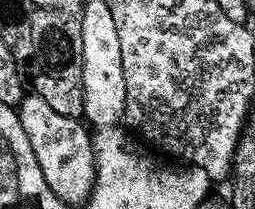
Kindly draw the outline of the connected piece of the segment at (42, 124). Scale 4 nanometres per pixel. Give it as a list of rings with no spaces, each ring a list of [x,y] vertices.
[[[35,95],[25,96],[18,106],[18,112],[22,131],[26,131],[26,139],[30,139],[34,159],[38,159],[38,167],[42,167],[42,175],[48,186],[57,191],[91,190],[96,181],[96,156],[92,151],[93,134],[77,118],[58,115],[58,111],[54,111],[54,107],[46,103],[46,99]]]

